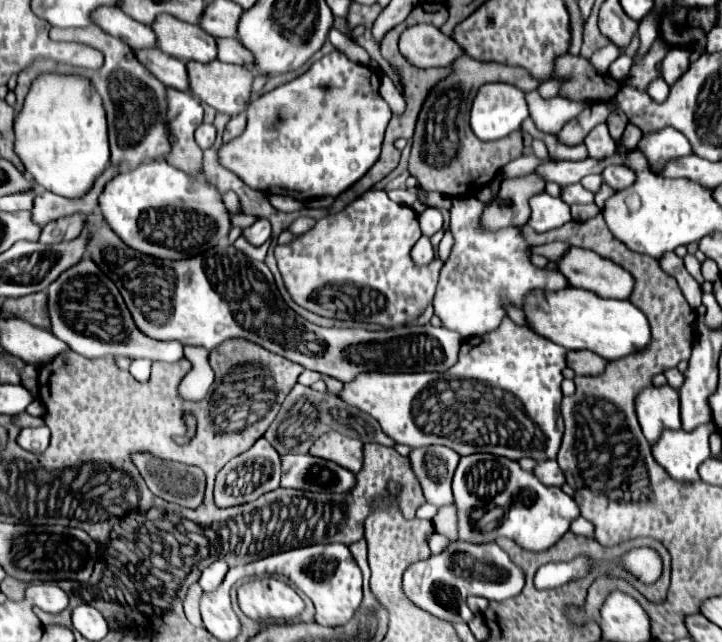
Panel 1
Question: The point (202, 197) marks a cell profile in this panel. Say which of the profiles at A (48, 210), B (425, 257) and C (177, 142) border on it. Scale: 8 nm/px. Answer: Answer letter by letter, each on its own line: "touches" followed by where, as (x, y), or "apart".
A: touches (103, 188)
B: apart
C: touches (181, 169)

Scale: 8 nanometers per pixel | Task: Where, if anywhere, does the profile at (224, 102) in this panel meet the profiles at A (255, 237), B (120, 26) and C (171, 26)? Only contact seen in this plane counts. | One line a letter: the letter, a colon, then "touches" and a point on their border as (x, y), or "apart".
A: apart
B: apart
C: touches (201, 62)

